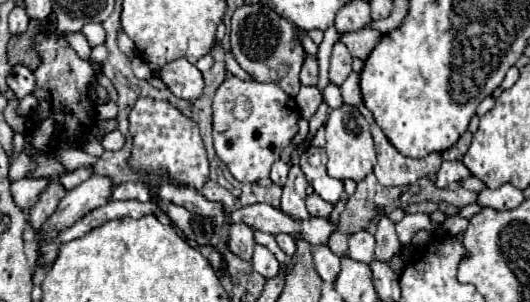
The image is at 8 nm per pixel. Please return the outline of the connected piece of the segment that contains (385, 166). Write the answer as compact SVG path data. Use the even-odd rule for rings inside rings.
M358 104L358 110L370 124L370 132L372 132L374 146L376 146L376 158L378 158L378 162L374 166L374 174L380 184L384 184L384 186L414 184L422 176L432 176L438 172L438 168L442 164L440 154L432 152L426 158L408 158L408 156L400 154L392 146L392 142L384 136L384 132L378 128L372 112L364 104Z

